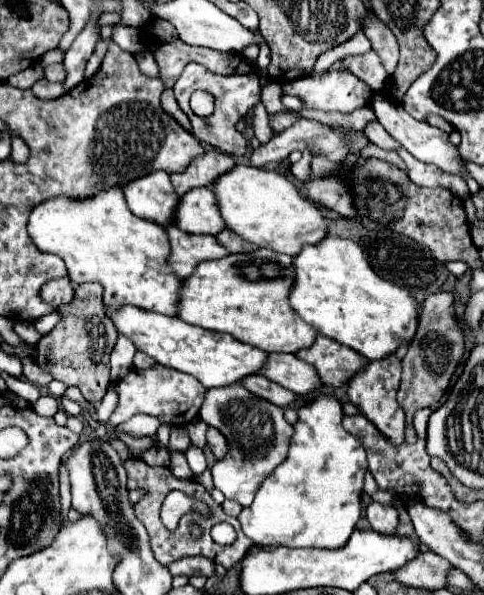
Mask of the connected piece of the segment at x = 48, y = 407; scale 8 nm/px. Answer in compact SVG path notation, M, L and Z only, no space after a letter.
M50 395L38 397L38 401L32 403L32 407L34 407L34 411L36 411L38 415L42 415L42 417L54 417L56 411L58 411L58 403L56 403L56 399L50 397Z

